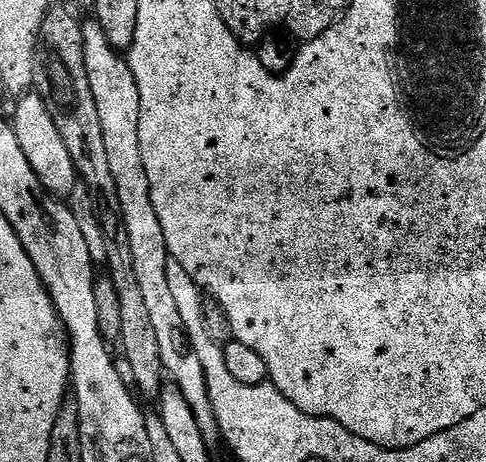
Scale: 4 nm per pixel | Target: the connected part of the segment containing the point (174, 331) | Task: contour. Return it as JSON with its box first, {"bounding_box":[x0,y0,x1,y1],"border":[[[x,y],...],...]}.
{"bounding_box":[82,21,220,445],"border":[[[97,21],[83,22],[82,32],[84,65],[88,65],[88,85],[92,85],[92,97],[96,97],[96,105],[100,109],[104,145],[108,149],[108,162],[112,164],[112,177],[116,177],[116,203],[117,206],[122,206],[121,222],[128,229],[128,237],[132,241],[132,261],[136,261],[136,277],[140,281],[140,290],[144,292],[144,302],[148,305],[148,314],[156,329],[162,369],[169,378],[170,375],[174,378],[171,380],[180,389],[180,393],[184,393],[184,401],[192,405],[192,413],[196,413],[196,425],[200,425],[204,441],[214,445],[220,439],[218,417],[214,412],[208,381],[204,377],[204,365],[200,365],[200,357],[190,344],[184,320],[180,317],[180,308],[176,305],[176,296],[168,285],[170,250],[164,241],[160,215],[152,205],[152,193],[148,185],[150,172],[140,153],[140,89],[123,52],[109,44],[104,29]]]}

